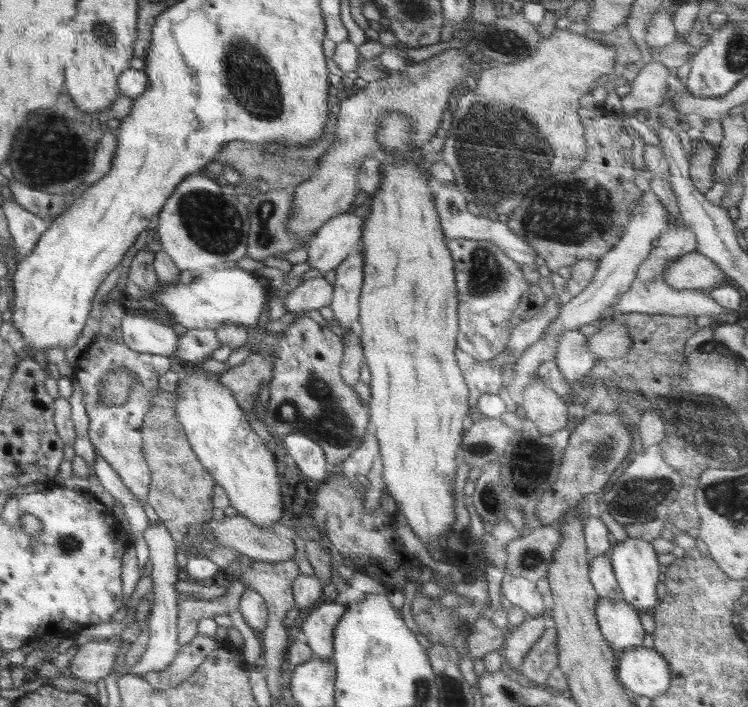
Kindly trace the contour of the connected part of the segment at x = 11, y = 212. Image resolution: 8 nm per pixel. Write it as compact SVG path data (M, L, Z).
M4 200L2 209L11 238L15 243L16 255L18 259L24 259L32 253L42 234L48 231L50 224L32 215L32 212L28 212L12 200Z

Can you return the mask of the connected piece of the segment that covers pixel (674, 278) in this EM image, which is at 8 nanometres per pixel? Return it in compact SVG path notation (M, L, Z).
M697 251L679 257L662 275L666 286L675 290L705 290L731 283L710 258Z

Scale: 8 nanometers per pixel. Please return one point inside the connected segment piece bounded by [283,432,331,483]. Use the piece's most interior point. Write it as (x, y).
(305, 453)

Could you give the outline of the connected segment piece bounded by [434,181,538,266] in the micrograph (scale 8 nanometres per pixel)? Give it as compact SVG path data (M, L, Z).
M435 182L434 204L436 204L436 210L438 210L439 222L446 242L456 238L490 240L520 266L522 264L534 265L538 261L534 248L528 245L528 242L520 238L518 234L510 231L507 224L500 222L496 218L473 216L463 203L464 198L462 198L456 182Z

